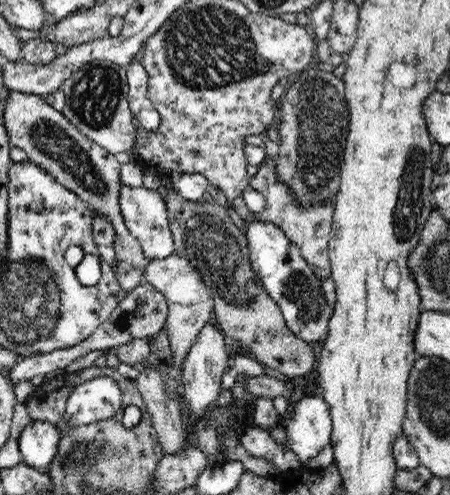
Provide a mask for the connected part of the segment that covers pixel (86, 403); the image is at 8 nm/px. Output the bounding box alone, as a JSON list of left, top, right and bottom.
[64,377,123,425]

